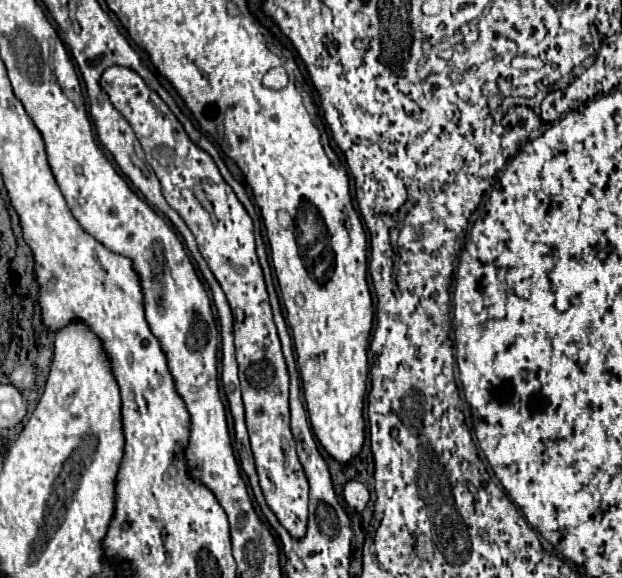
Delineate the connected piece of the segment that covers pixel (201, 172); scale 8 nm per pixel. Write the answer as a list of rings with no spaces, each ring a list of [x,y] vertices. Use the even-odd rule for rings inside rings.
[[[113,66],[101,76],[101,86],[109,94],[113,106],[131,124],[147,162],[161,182],[167,204],[185,220],[185,224],[189,224],[189,228],[193,228],[201,256],[205,256],[205,262],[217,276],[217,282],[229,300],[235,318],[235,352],[247,430],[259,482],[265,500],[277,514],[279,522],[293,538],[301,538],[307,526],[309,482],[297,460],[295,440],[289,428],[289,372],[273,322],[263,270],[255,254],[253,222],[231,186],[225,184],[213,158],[189,140],[169,106],[157,96],[157,92],[147,88],[137,72]]]

